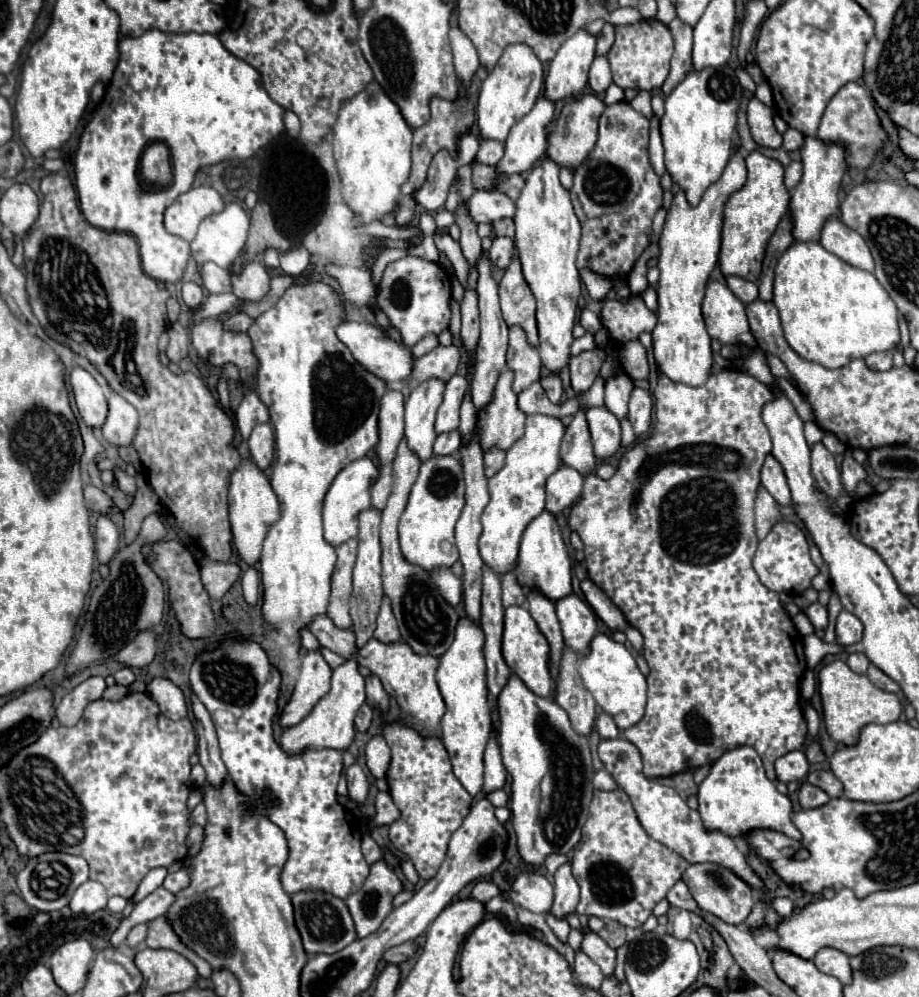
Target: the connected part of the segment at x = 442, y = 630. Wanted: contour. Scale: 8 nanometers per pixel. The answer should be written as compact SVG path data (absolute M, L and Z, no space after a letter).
M402 439L398 447L398 455L394 459L394 485L392 485L392 495L382 511L382 523L380 523L380 545L382 545L382 583L384 583L384 595L392 601L392 611L398 621L398 629L402 633L402 639L414 649L418 655L432 655L440 657L450 643L454 641L454 629L458 623L456 609L450 607L442 595L438 595L438 589L434 587L434 581L430 575L416 567L410 565L398 545L398 531L396 525L400 521L400 515L404 513L404 507L408 503L408 493L418 477L418 457L408 449L406 441Z

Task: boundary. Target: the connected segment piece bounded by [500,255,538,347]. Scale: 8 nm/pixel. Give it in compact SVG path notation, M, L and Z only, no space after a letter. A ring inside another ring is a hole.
M514 255L514 261L510 263L500 281L500 307L506 325L522 327L528 335L528 343L532 347L538 347L538 329L534 317L536 301L528 283L524 281L518 255Z

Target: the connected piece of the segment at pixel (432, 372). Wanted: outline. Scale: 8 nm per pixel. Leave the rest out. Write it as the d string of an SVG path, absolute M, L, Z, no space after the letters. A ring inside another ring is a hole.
M438 345L430 353L426 353L424 357L414 361L410 379L414 385L424 383L428 379L448 381L458 371L458 363L460 363L460 351L454 345L450 345L450 347Z

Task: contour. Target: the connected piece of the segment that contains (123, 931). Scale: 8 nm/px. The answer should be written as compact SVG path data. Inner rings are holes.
M158 887L154 893L150 893L146 899L142 899L142 901L134 907L134 911L132 911L132 915L130 915L128 919L122 919L122 925L120 925L118 931L110 937L110 943L112 943L114 947L122 945L124 939L126 939L126 935L128 935L128 931L130 931L134 925L138 925L138 923L150 923L152 919L164 915L174 901L176 901L176 897L174 897L172 893L162 891L162 887Z

